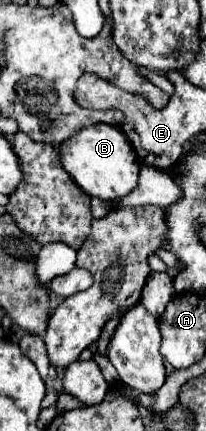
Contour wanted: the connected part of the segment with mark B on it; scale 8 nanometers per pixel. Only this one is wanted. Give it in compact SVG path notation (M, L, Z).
M99 123L93 127L85 127L73 137L65 139L59 145L59 149L65 171L91 197L99 197L103 201L115 201L117 197L129 195L139 183L139 163L133 153L133 147L123 135L123 131L113 125Z

